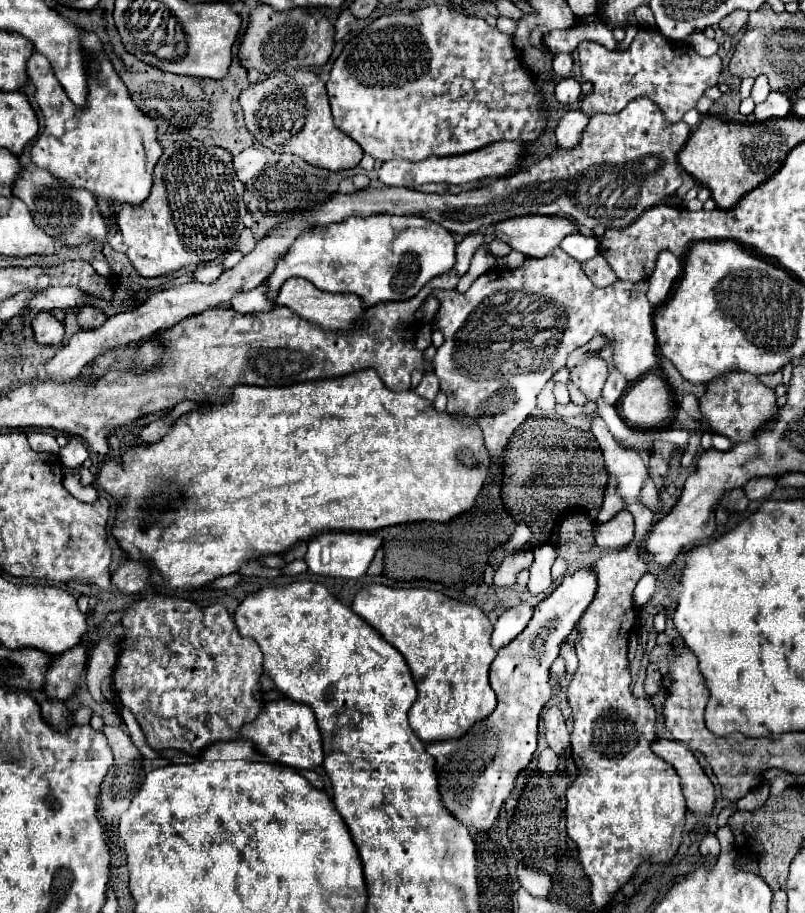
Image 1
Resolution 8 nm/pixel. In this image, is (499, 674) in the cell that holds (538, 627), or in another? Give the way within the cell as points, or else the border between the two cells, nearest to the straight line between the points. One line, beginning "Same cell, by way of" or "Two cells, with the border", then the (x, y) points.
Same cell, by way of (519, 652)

